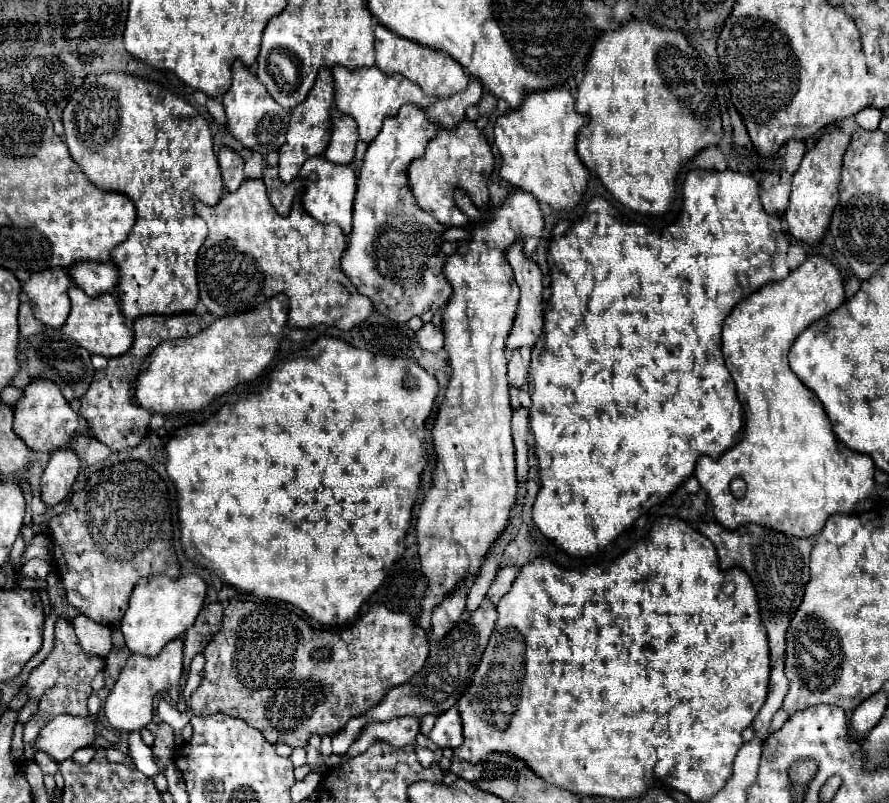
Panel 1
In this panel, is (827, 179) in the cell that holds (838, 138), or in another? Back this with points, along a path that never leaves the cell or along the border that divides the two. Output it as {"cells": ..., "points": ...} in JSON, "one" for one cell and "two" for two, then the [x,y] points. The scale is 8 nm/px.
{"cells":"one","points":[[833,159]]}

